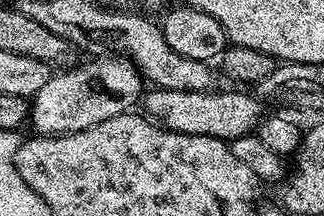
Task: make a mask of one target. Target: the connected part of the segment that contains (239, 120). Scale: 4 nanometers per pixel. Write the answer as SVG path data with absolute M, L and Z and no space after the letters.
M150 88L140 99L145 117L164 130L191 134L192 136L212 136L230 142L236 136L251 133L260 121L260 102L253 93L240 94L236 90L205 90L204 92L176 92Z

